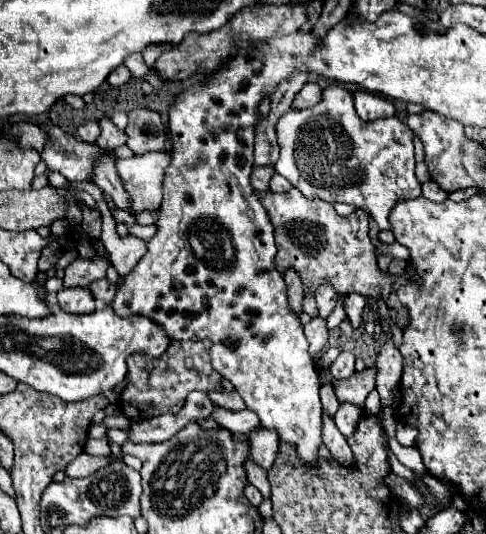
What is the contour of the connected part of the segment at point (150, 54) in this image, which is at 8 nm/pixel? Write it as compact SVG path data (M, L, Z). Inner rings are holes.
M146 46L146 50L142 52L146 66L148 66L148 68L154 68L156 60L160 58L160 54L162 54L162 46Z

